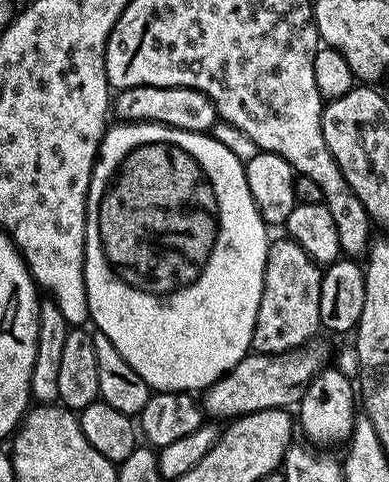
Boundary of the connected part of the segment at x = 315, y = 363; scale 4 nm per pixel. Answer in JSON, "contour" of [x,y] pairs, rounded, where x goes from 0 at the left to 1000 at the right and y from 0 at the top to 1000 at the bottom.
{"contour":[[[823,705],[787,710],[784,716],[743,726],[733,734],[666,734],[643,730],[630,737],[599,768],[589,768],[553,797],[542,797],[514,820],[512,840],[530,861],[548,867],[596,871],[627,859],[668,851],[728,851],[753,846],[784,820],[794,795],[820,770],[838,766],[846,726]]]}

